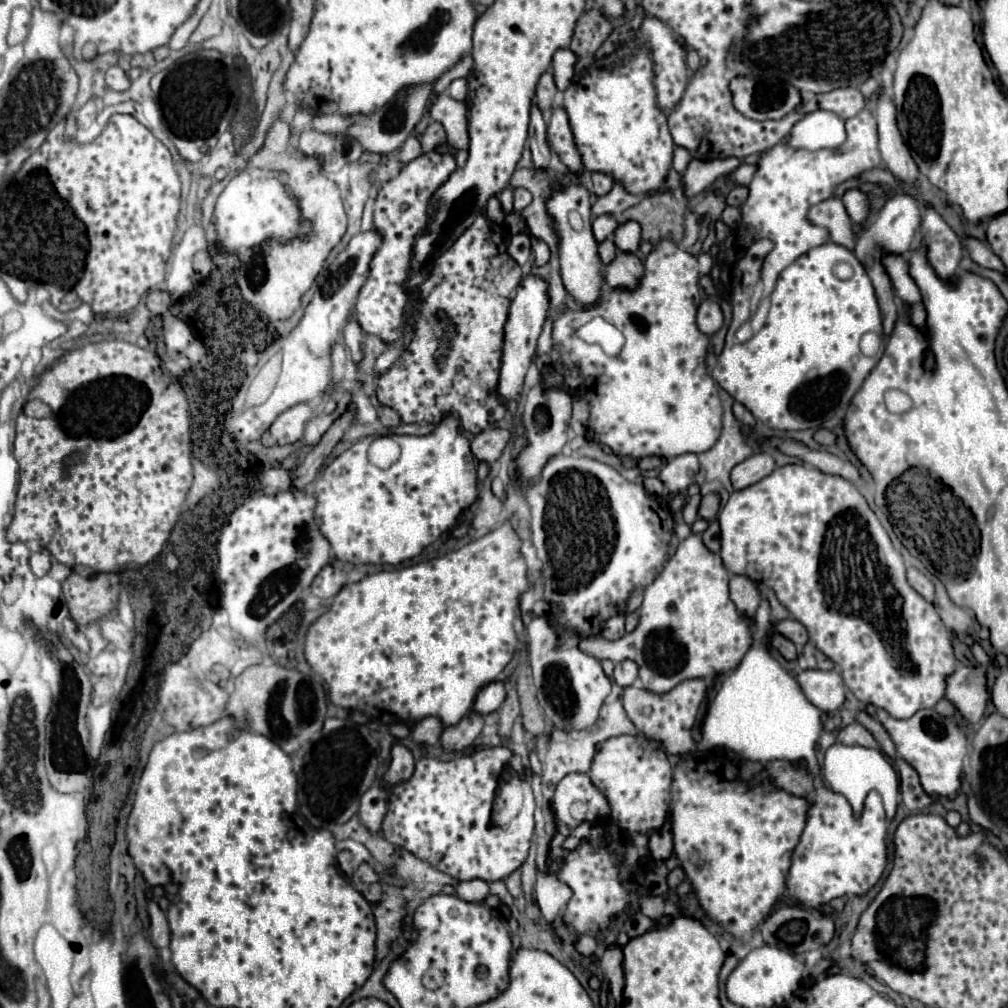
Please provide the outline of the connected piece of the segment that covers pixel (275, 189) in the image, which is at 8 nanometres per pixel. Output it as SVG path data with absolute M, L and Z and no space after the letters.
M237 174L235 178L229 180L225 190L217 198L213 218L215 218L215 224L217 224L217 242L229 254L233 254L241 248L255 246L255 244L259 244L263 240L269 240L269 238L291 240L293 236L297 236L297 234L303 236L309 230L309 226L299 220L299 208L295 208L295 200L291 200L291 196L287 196L287 190L285 190L281 180L277 180L277 178L251 178L247 174Z

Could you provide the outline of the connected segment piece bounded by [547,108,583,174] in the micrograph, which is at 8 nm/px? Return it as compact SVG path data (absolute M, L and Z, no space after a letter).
M557 108L551 116L551 124L547 126L547 138L549 138L549 144L553 148L553 152L577 174L583 172L583 166L581 166L581 156L575 148L575 142L573 142L573 136L571 136L571 128L569 128L569 120L567 120L567 114L563 112L563 108Z

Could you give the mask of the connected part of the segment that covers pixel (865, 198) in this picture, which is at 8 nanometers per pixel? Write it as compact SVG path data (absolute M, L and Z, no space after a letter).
M849 188L843 196L841 196L845 208L847 208L847 214L851 216L853 222L865 226L867 222L867 216L871 214L871 198L869 194L861 192L859 188Z

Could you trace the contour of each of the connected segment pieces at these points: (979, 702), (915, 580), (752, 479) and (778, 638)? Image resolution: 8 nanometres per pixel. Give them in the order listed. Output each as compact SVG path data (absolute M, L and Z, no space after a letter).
M961 666L953 676L949 676L945 698L963 714L965 720L977 724L983 718L989 694L985 690L985 680L977 676L973 668Z
M909 568L909 570L907 570L907 580L909 580L909 584L911 584L927 602L933 602L933 600L935 600L935 586L933 586L933 582L931 582L925 574L921 574L917 568Z
M769 452L753 454L743 464L737 464L731 472L731 482L737 490L747 488L765 476L769 476L775 470L775 458Z
M777 632L771 636L771 646L777 648L779 654L781 654L785 660L795 660L795 658L797 658L797 652L795 652L793 642L789 642L785 636L781 636L781 634L777 634Z

